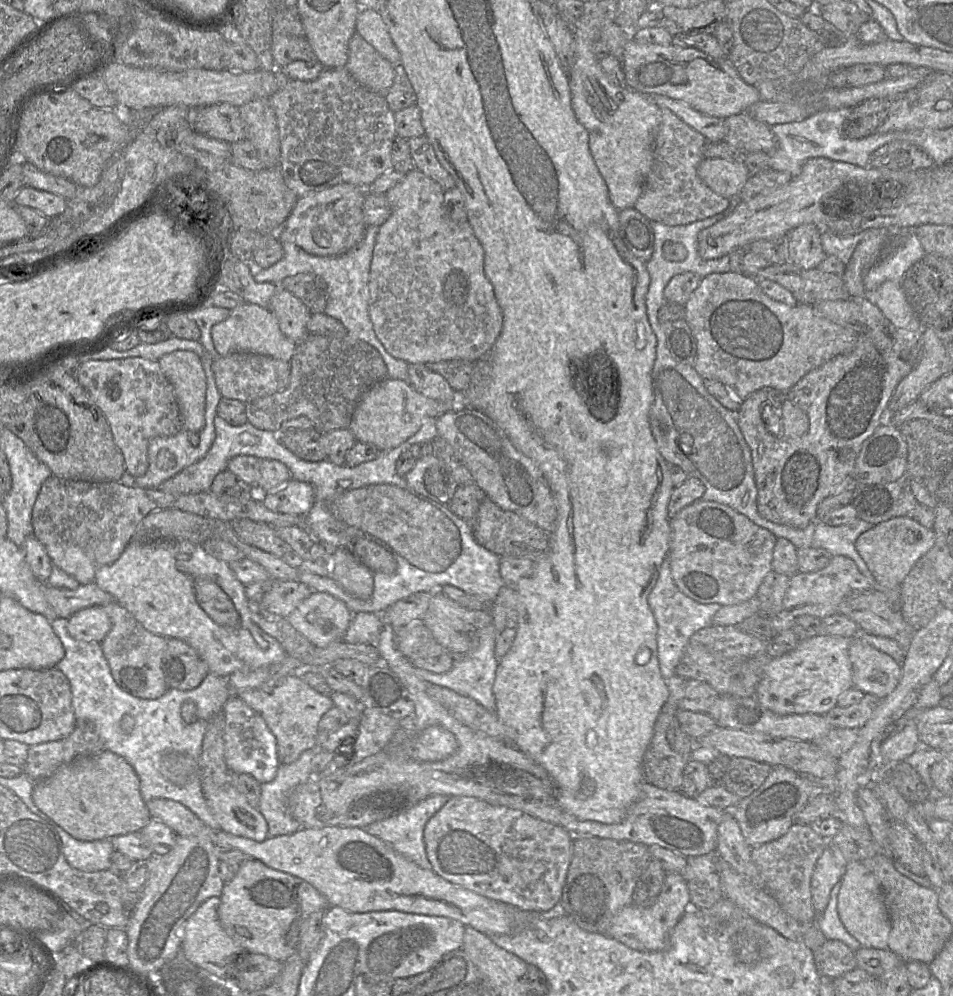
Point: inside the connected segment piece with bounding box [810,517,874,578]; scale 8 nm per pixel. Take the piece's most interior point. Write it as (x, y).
(840, 540)

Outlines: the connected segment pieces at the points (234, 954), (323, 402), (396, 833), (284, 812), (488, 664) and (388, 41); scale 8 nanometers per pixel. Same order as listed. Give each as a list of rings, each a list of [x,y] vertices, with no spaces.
[[[219,897],[209,898],[186,921],[181,957],[186,960],[186,963],[192,964],[219,979],[233,979],[234,961],[245,950],[236,944],[222,927],[217,914],[219,904]]]
[[[349,332],[329,336],[308,335],[305,340],[296,344],[290,360],[290,380],[287,387],[247,402],[247,419],[259,429],[278,433],[283,422],[300,416],[307,417],[319,433],[348,429],[361,396],[387,378],[387,367],[379,352]]]
[[[446,795],[428,797],[404,813],[374,822],[363,829],[419,867],[432,870],[423,839],[424,828],[450,798]]]
[[[318,748],[306,750],[295,762],[280,764],[276,777],[271,782],[261,784],[258,809],[267,821],[269,836],[285,836],[295,833],[302,828],[300,823],[292,817],[288,810],[288,798],[298,785],[307,782],[312,777],[311,761],[317,752]]]
[[[488,625],[480,631],[478,644],[468,654],[453,661],[452,668],[441,674],[416,668],[414,675],[423,681],[448,688],[457,694],[471,698],[490,712],[496,711],[496,701],[493,692],[499,660],[495,656],[496,634],[495,626]]]
[[[361,9],[356,21],[356,33],[369,43],[394,68],[400,65],[400,53],[379,11]]]

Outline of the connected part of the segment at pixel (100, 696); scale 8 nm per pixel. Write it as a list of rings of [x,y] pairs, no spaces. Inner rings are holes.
[[[57,617],[51,621],[51,626],[65,649],[64,658],[55,667],[70,682],[72,708],[76,720],[92,721],[105,750],[123,757],[134,768],[140,780],[140,792],[145,803],[157,798],[179,802],[210,828],[220,829],[209,810],[199,777],[194,776],[186,784],[173,783],[160,773],[158,764],[164,754],[172,752],[189,755],[199,760],[209,720],[223,711],[224,705],[232,696],[228,677],[209,673],[193,690],[169,689],[157,699],[135,697],[121,689],[115,682],[101,644],[96,641],[85,642],[74,639],[68,633],[67,623],[67,619]],[[187,700],[194,701],[198,709],[199,719],[192,724],[185,723],[181,716],[181,706]],[[124,715],[130,715],[135,719],[135,726],[130,734],[124,733],[120,727]]]

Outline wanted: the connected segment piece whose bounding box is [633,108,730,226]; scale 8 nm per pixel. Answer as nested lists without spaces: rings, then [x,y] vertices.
[[[661,108],[653,165],[633,208],[649,221],[668,226],[687,225],[725,211],[730,199],[712,191],[697,174],[697,167],[704,159],[706,143],[706,139],[700,133],[684,123],[668,108]]]

